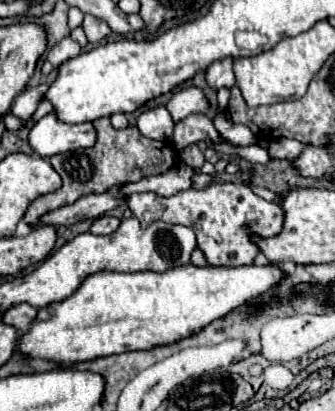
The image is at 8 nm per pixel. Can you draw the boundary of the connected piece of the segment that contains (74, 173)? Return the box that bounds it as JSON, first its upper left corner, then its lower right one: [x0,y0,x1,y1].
[24,117,176,225]

